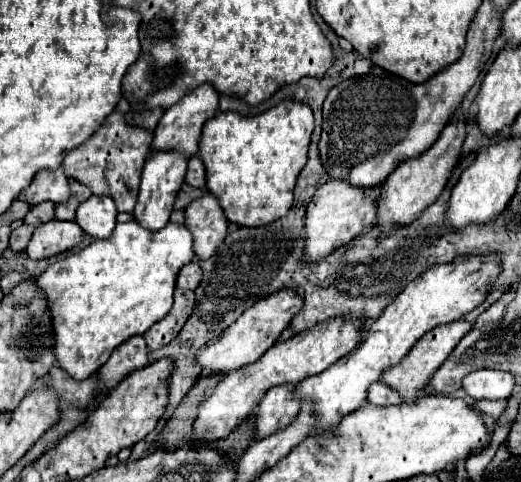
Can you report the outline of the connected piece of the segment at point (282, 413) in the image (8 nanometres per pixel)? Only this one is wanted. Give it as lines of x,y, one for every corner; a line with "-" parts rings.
289,383
283,387
273,387
265,393
259,403
259,417
255,419
257,439
285,429
285,425
297,417
301,401
293,401
293,389
297,389
297,385

